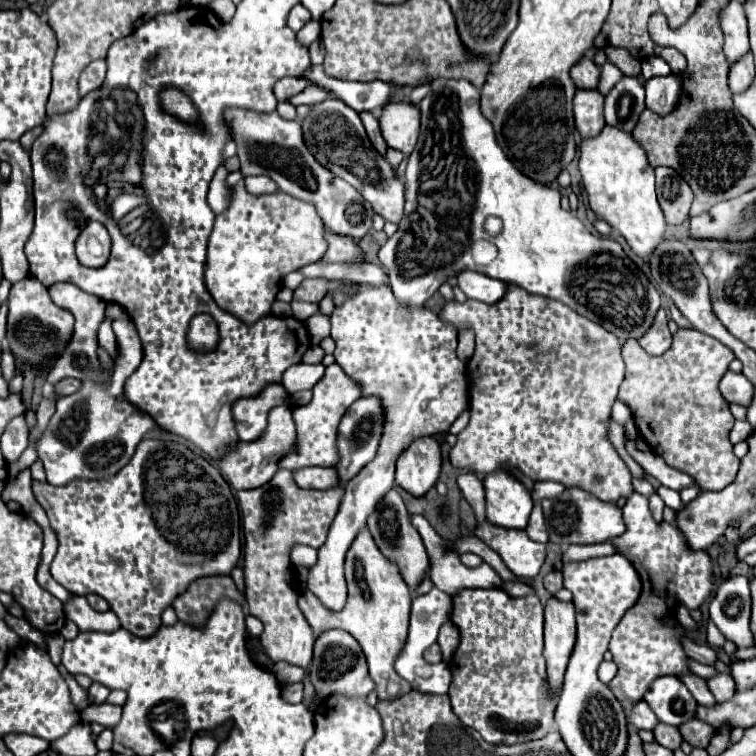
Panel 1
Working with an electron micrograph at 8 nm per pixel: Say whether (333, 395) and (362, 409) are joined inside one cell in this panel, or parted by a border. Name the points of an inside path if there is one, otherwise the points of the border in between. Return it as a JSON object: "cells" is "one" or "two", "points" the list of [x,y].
{"cells":"two","points":[[335,467],[340,463],[337,436],[341,418],[349,409],[349,406],[359,398],[362,398],[362,396]]}

